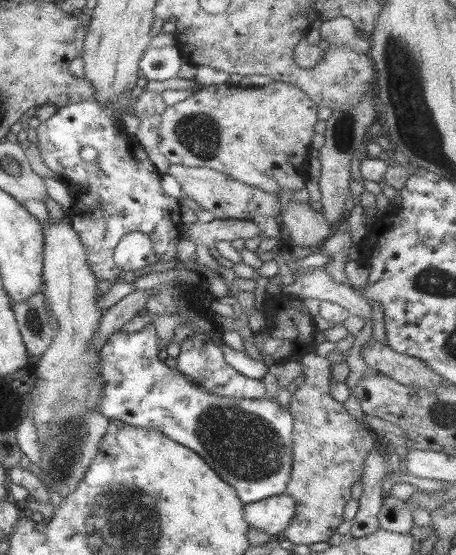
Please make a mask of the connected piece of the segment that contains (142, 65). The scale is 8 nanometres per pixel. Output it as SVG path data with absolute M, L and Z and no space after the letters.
M176 46L149 48L139 63L140 76L152 81L168 81L177 77L184 64L183 52Z

